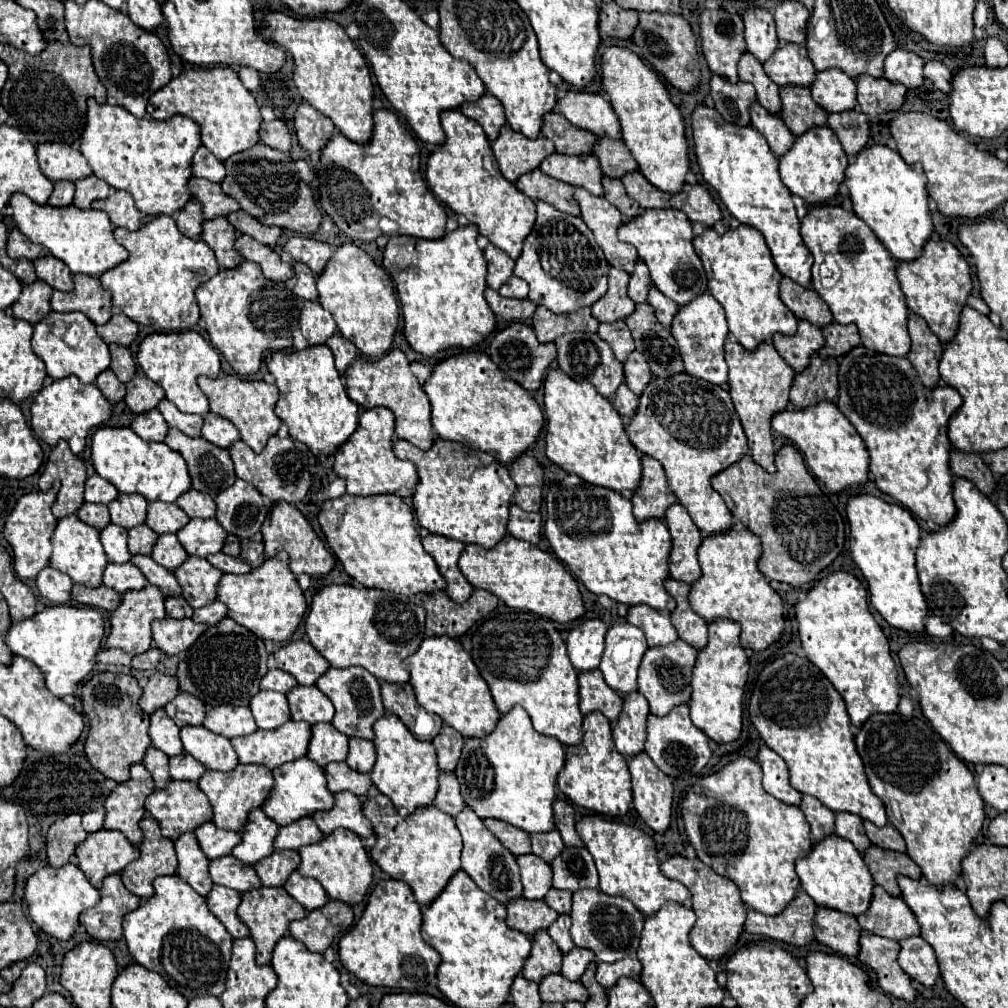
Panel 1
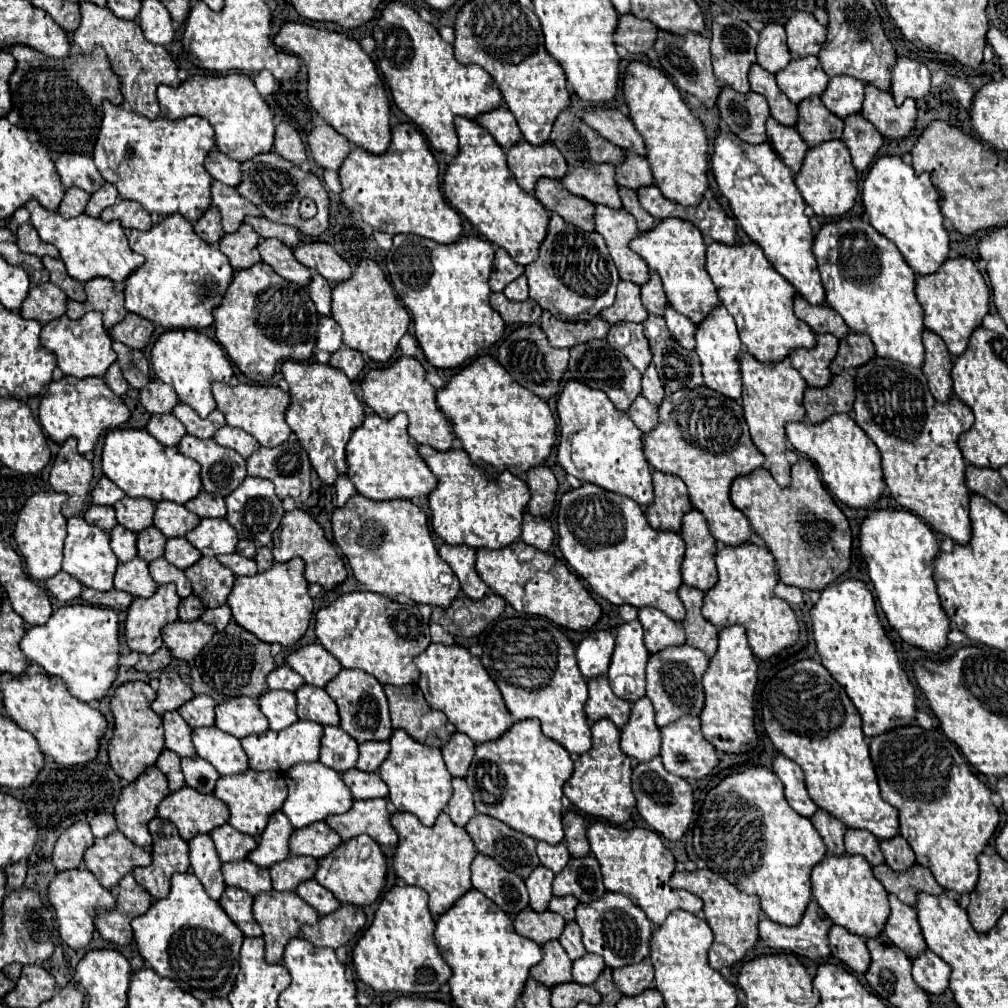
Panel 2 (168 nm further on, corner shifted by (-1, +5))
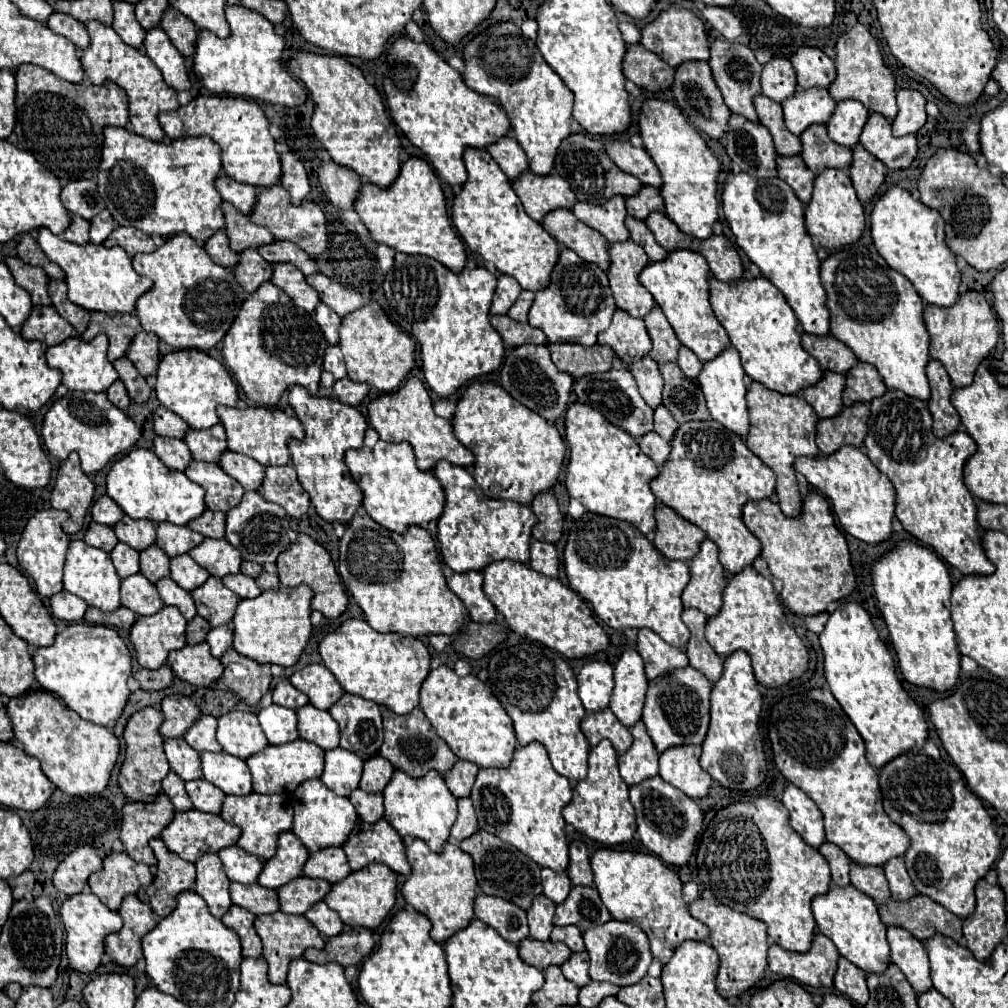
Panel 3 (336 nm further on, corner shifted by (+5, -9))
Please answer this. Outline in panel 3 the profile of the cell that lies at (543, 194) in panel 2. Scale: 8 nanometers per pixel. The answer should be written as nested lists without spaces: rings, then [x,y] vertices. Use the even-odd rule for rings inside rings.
[[[555,210],[543,220],[543,228],[565,248],[579,254],[581,260],[609,270],[609,244],[593,228],[579,222],[571,210]]]

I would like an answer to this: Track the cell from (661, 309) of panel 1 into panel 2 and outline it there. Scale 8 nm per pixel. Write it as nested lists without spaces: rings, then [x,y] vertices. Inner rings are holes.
[[[667,306],[667,308],[665,308],[663,318],[665,318],[665,322],[667,322],[667,328],[669,328],[671,334],[683,344],[683,348],[693,350],[693,348],[695,348],[695,340],[693,340],[695,324],[693,324],[687,316],[679,314],[673,306]]]

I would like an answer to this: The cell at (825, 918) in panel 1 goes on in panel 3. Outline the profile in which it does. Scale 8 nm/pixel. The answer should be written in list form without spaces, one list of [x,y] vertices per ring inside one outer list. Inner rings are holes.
[[[839,958],[839,968],[835,974],[835,988],[849,1000],[865,1006],[869,1000],[869,988],[865,982],[865,972],[857,970],[849,960]]]

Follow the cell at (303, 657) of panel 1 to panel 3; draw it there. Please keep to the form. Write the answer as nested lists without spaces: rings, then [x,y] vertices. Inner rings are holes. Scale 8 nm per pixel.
[[[323,664],[305,666],[303,670],[295,672],[289,680],[295,688],[309,696],[309,702],[315,708],[321,710],[329,710],[345,692],[341,684],[335,680],[335,676]]]

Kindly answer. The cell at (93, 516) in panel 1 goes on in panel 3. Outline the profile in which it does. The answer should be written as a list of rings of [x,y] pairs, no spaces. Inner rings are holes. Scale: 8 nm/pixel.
[[[91,522],[89,530],[85,532],[85,542],[89,546],[93,546],[93,548],[101,548],[105,552],[111,552],[115,548],[115,544],[117,544],[117,536],[115,536],[111,526]]]

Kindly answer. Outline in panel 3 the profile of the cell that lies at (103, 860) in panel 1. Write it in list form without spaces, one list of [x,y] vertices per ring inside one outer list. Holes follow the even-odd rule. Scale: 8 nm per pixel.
[[[113,852],[103,860],[101,874],[89,878],[91,892],[109,908],[119,910],[121,902],[129,894],[137,894],[139,888],[153,882],[153,872],[147,864],[135,862],[125,852]]]

